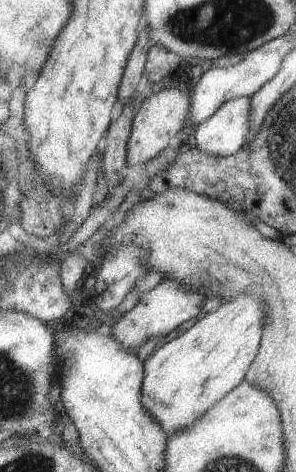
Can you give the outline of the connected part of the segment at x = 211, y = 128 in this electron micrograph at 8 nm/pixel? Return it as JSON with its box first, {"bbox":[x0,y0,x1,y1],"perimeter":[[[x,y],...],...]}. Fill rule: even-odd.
{"bbox":[195,97,252,157],"perimeter":[[[237,97],[222,104],[195,131],[195,147],[215,157],[237,154],[248,142],[252,97]]]}

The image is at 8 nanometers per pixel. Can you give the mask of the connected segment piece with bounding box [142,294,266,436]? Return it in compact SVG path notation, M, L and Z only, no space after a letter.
M240 294L230 301L223 302L215 312L205 314L179 338L166 342L147 357L146 377L142 386L143 404L169 436L192 427L212 406L217 405L246 380L248 370L262 345L265 317L266 305L259 297Z

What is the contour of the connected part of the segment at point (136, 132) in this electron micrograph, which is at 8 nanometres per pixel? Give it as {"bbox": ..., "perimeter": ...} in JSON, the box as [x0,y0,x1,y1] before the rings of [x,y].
{"bbox":[128,87,191,168],"perimeter":[[[179,87],[163,88],[141,104],[134,118],[133,130],[128,142],[128,168],[152,161],[159,152],[165,152],[173,137],[184,133],[190,117],[191,95]]]}

